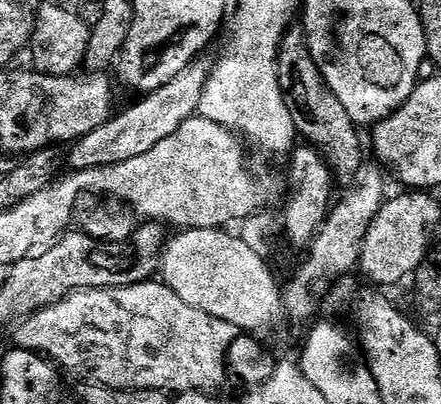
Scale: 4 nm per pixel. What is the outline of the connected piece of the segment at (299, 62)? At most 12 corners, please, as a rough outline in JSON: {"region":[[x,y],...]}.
{"region":[[301,26],[277,73],[297,134],[335,180],[363,170],[359,124],[312,60]]}

